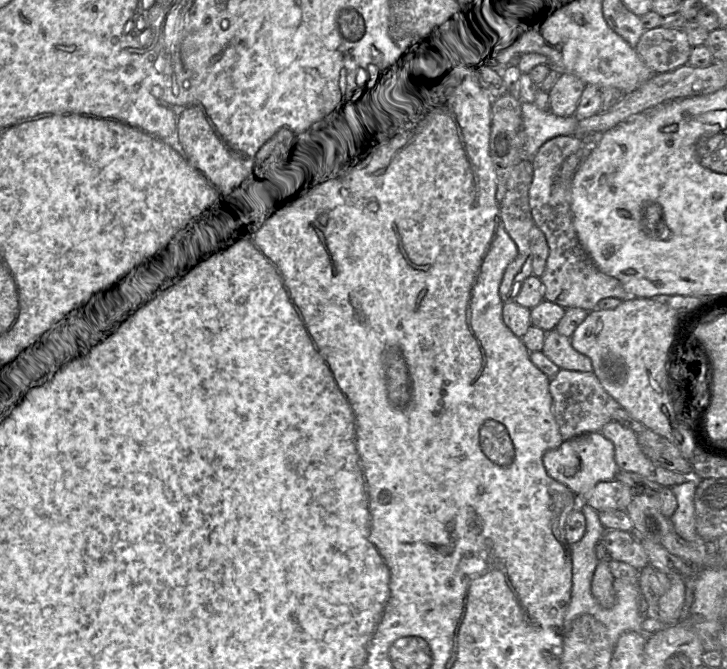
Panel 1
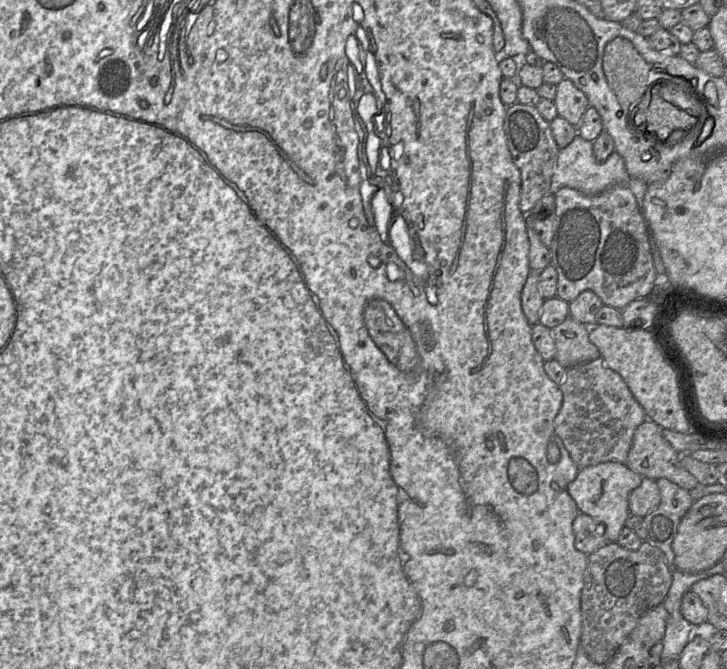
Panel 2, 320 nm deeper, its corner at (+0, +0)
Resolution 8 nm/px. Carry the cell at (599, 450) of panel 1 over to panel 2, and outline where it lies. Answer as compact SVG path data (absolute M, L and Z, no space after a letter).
M615 461L603 462L579 469L576 478L567 490L580 513L586 514L605 526L608 543L616 542L630 515L629 494L642 482L642 476L629 469L626 464Z

